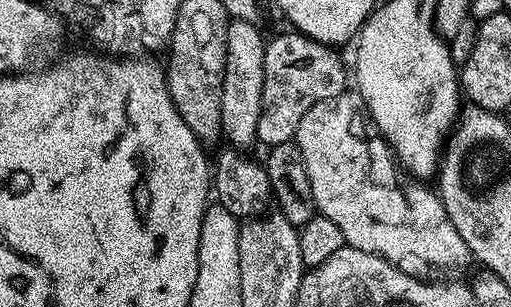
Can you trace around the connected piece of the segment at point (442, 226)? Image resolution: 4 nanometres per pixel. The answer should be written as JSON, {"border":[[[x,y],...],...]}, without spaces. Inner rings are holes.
{"border":[[[345,91],[309,107],[293,140],[301,151],[301,159],[305,159],[305,171],[309,171],[309,187],[313,187],[316,210],[341,227],[341,235],[350,248],[384,257],[390,265],[396,265],[401,271],[412,275],[426,274],[423,272],[427,265],[463,265],[469,261],[465,239],[457,235],[457,227],[453,227],[438,192],[431,190],[430,193],[423,186],[426,184],[415,183],[410,197],[406,187],[399,182],[401,169],[395,154],[380,135],[379,128],[372,123],[357,91]]]}

